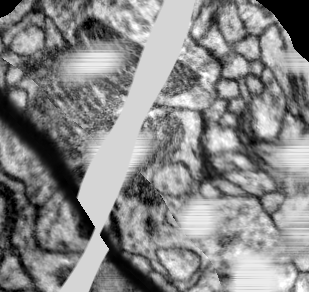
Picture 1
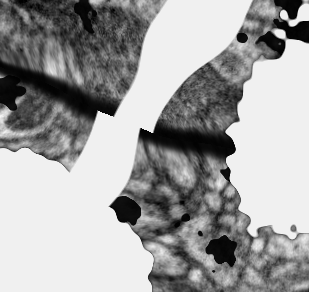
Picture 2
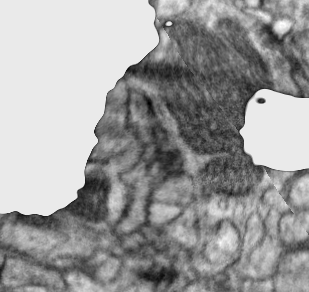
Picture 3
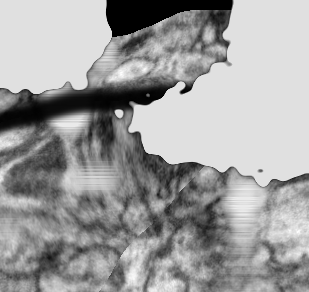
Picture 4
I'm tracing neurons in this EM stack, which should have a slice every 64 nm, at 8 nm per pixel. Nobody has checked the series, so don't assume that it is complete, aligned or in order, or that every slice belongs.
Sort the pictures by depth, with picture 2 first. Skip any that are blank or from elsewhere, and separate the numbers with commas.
2, 4, 3, 1

